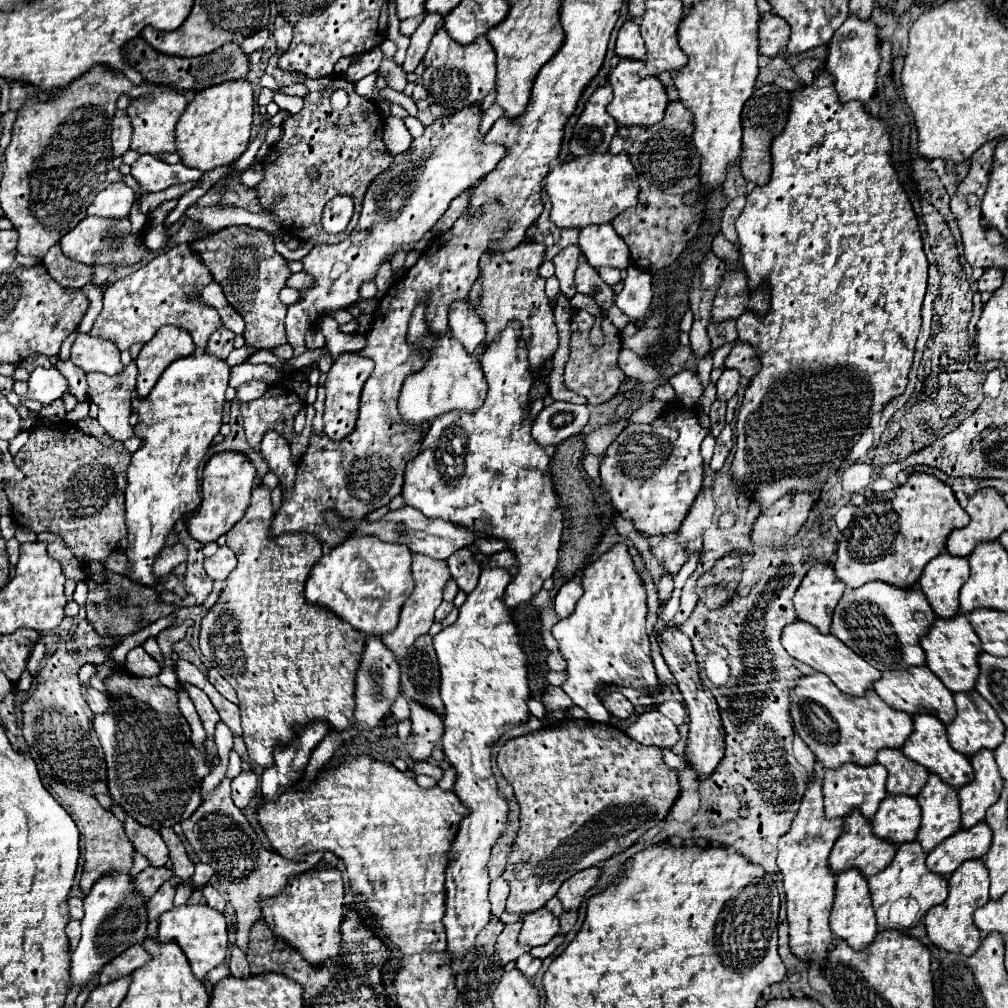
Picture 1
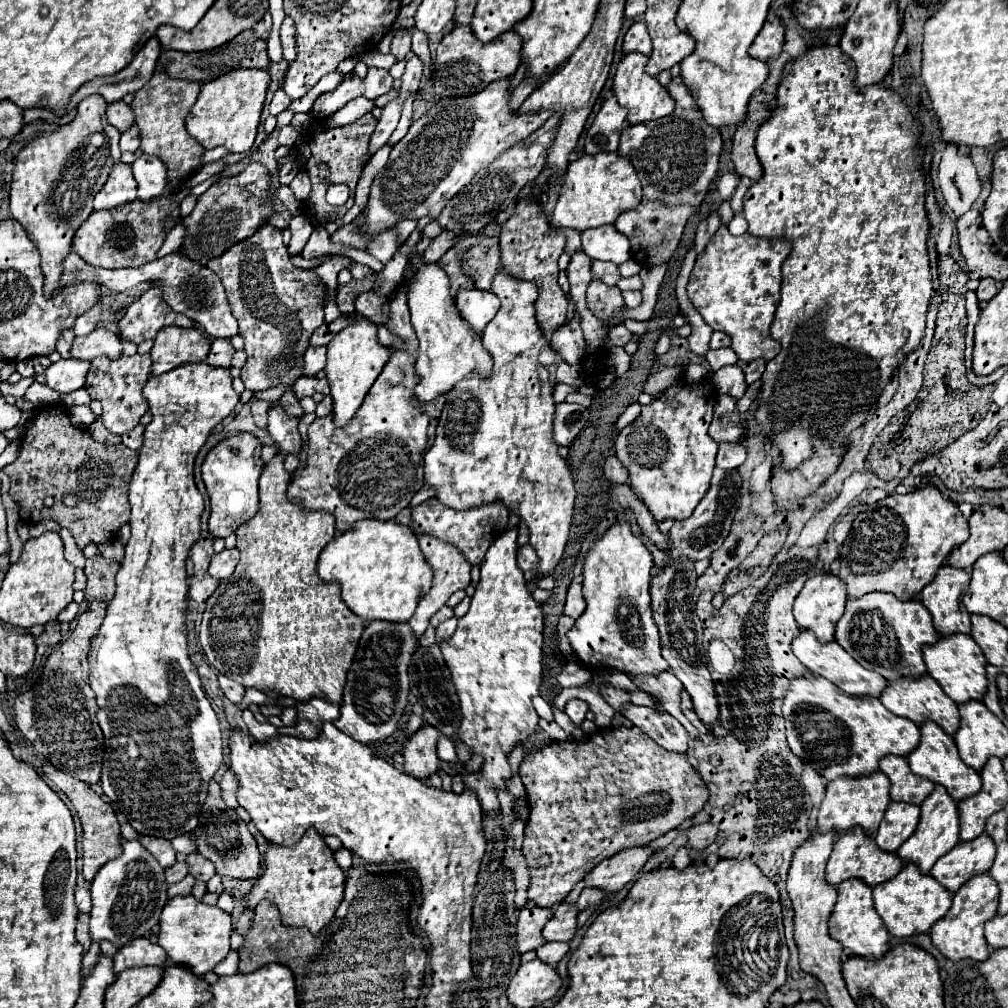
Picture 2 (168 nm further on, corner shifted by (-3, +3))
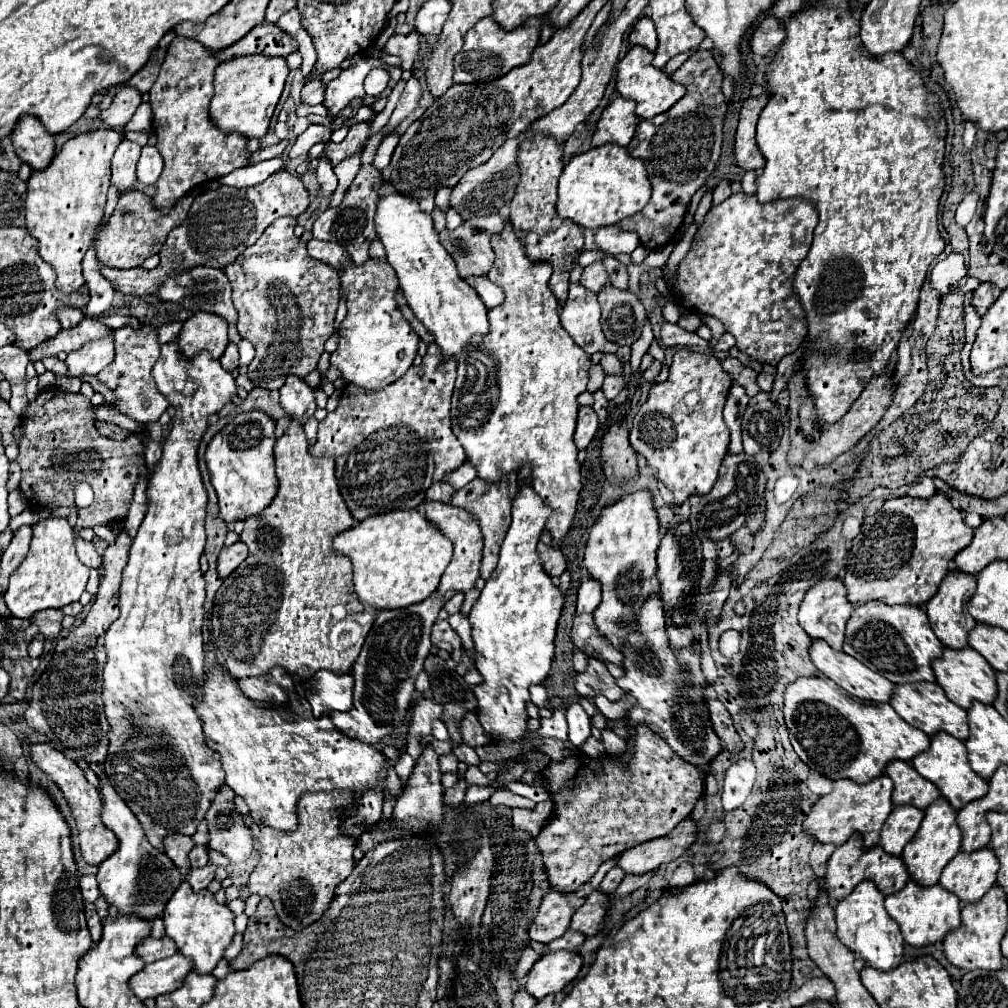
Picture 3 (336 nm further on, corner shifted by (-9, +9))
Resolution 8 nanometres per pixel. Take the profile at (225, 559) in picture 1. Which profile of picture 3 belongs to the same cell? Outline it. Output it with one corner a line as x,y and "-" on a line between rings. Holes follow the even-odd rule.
238,541
230,547
224,547
218,555
218,575
222,579
226,579
246,557
248,557
248,547
242,541

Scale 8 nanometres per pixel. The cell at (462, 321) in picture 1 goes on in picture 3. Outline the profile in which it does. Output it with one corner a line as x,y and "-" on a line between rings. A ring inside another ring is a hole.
468,277
466,281
476,289
476,293
480,295
480,299
488,309
498,307
504,301
504,291
496,283
492,283
488,277

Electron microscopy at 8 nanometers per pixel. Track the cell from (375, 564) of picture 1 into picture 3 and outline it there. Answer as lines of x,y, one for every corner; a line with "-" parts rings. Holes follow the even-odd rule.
392,511
368,517
334,539
334,549
352,559
354,589
374,609
402,609
430,597
452,559
452,543
426,517
414,511

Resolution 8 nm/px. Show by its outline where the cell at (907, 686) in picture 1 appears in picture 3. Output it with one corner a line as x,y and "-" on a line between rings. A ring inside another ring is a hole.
906,683
906,685
896,685
894,687
894,695
890,705
894,707
894,711
912,727
924,731
926,735
936,735
940,731
950,733
952,737
966,741
968,739
968,719
966,719
966,711
958,705
954,705
942,691
942,687
938,683

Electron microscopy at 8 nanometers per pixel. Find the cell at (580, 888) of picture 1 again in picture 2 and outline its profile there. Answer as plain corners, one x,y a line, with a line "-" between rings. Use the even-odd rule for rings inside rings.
650,847
624,849
596,865
596,869
592,869
592,873
588,873
588,877
584,879
584,885
604,889
604,893
616,893
636,877
650,855

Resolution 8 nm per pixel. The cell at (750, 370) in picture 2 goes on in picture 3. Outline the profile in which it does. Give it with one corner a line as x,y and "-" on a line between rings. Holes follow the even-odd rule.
764,365
762,373
758,375
758,385
762,391
772,391
772,383
774,383
774,367
772,365

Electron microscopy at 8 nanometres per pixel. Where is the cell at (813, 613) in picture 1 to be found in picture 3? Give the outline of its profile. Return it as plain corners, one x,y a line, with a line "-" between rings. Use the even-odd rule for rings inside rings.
824,579
820,583
816,583
816,587
812,587
802,605
800,605
800,613
798,613
798,623
800,627
810,635
810,639
822,639
826,641
832,649
842,651
842,643
844,643
844,629
846,629
846,621
850,619
852,613
852,605
846,599
846,587
840,579

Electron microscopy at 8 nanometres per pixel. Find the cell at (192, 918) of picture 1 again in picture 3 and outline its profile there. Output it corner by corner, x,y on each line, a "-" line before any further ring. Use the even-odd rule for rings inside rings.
186,881
180,883
178,891
166,903
162,921
166,925
166,935
178,943
180,953
194,959
196,973
212,973
216,963
222,959
224,949
234,937
234,913
226,905
216,903
212,893
194,893

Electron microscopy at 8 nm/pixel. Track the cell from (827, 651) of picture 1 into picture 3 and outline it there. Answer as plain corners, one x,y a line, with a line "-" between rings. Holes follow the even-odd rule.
812,641
810,659
826,677
840,685
848,695
874,703
890,701
894,685
886,677
868,669
844,651
834,651
826,645
826,641

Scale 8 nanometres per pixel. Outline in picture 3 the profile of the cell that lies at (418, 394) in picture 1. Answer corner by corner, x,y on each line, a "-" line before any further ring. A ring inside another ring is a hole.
382,181
378,189
374,225
386,247
386,259
398,275
408,307
414,311
416,319
420,319
422,325
436,337
436,345
442,349
444,359
456,357
468,345
474,333
486,335
486,305
482,299
478,299
478,293
456,273
456,263
440,245
432,217
424,213
420,205
414,203
414,199
398,195
390,183

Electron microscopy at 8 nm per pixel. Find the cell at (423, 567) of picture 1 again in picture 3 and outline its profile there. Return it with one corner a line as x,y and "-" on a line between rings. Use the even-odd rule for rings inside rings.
426,501
424,509
426,509
426,517
454,543
454,557
452,557
450,565
446,567
436,593
444,595
446,591
468,591
468,589
472,589
476,579
480,577
480,561
482,561
482,533
480,533
478,521
474,519
474,515
470,517
468,511
462,511
454,505
440,503
440,501

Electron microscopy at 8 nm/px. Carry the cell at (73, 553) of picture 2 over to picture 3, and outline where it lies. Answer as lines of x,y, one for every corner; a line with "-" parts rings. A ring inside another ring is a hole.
76,537
76,553
86,567
90,567
90,569
100,569
102,567
102,557
96,553
96,549
90,541
84,541
82,537

